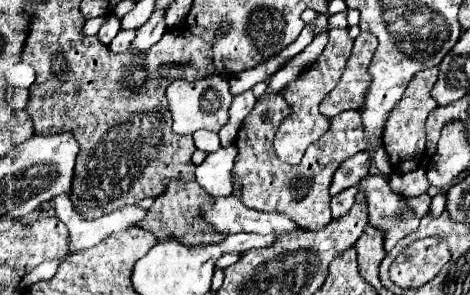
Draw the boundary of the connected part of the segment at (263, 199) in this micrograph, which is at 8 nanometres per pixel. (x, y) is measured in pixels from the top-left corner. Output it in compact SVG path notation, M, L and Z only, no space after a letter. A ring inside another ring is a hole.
M264 93L258 97L252 113L244 119L242 133L246 137L246 145L236 145L238 157L234 161L232 175L240 179L240 201L252 209L264 213L284 213L298 223L298 227L308 231L322 229L330 215L330 181L338 165L352 157L358 151L370 151L370 143L364 143L364 131L359 110L347 110L331 119L330 129L320 137L316 143L306 149L302 161L298 165L282 163L274 149L272 139L280 125L280 121L291 113L284 95L278 93ZM268 111L268 121L262 119L262 113Z

